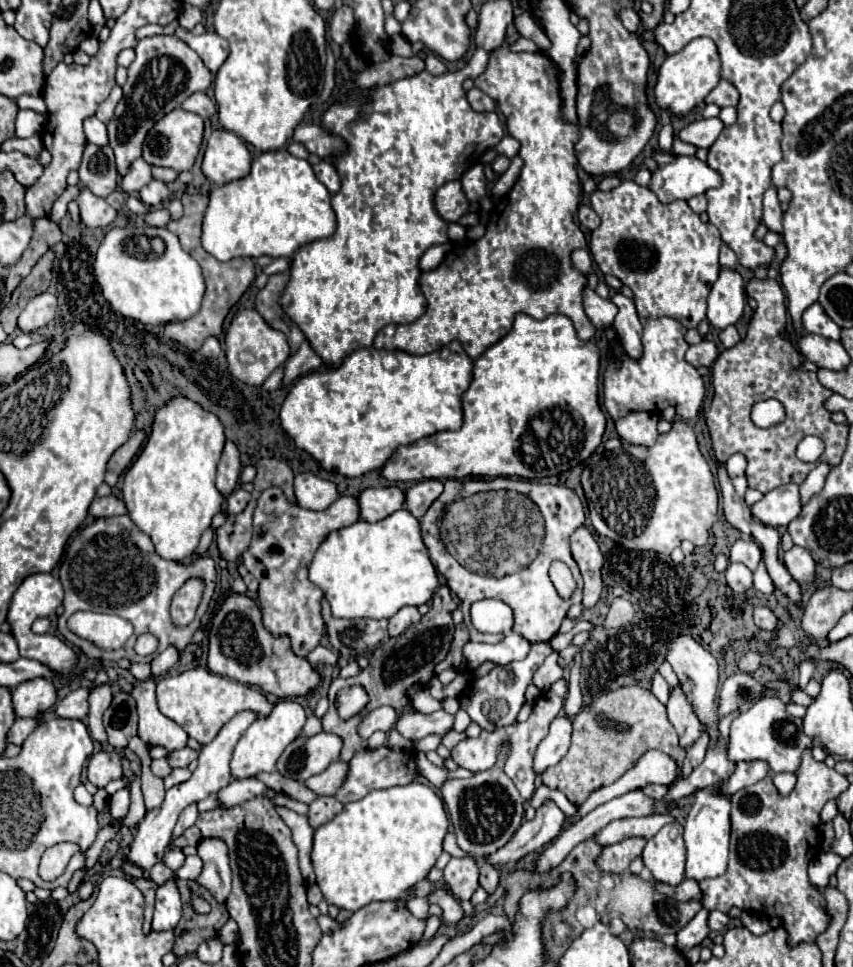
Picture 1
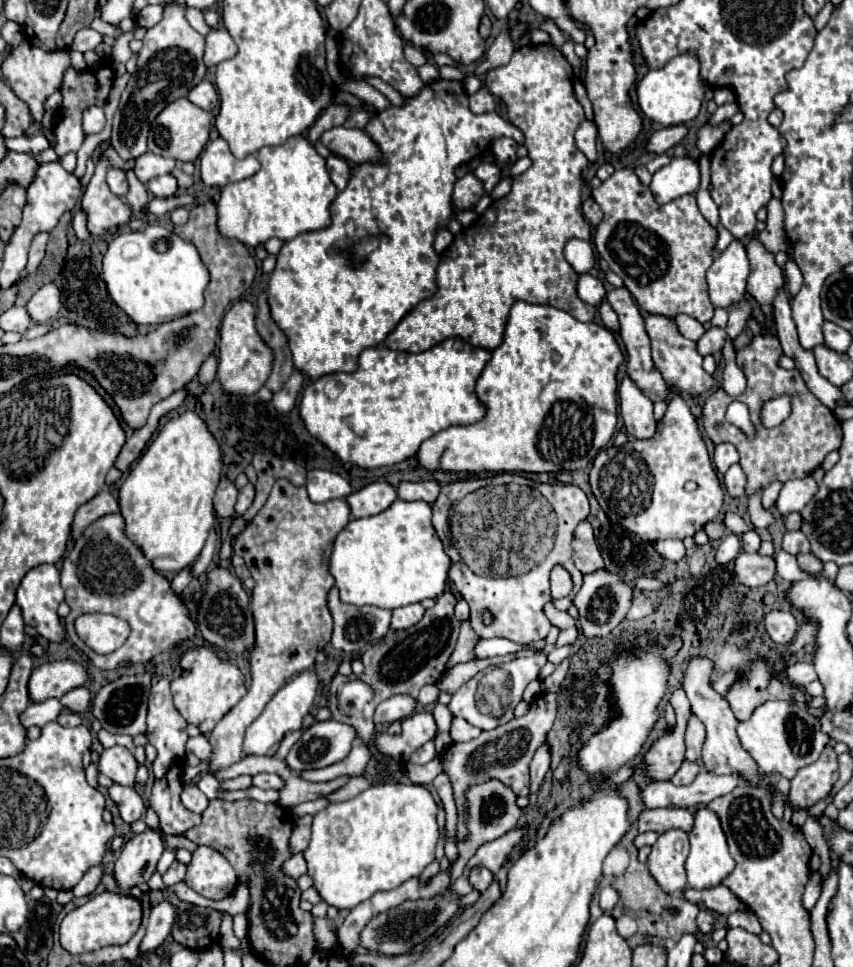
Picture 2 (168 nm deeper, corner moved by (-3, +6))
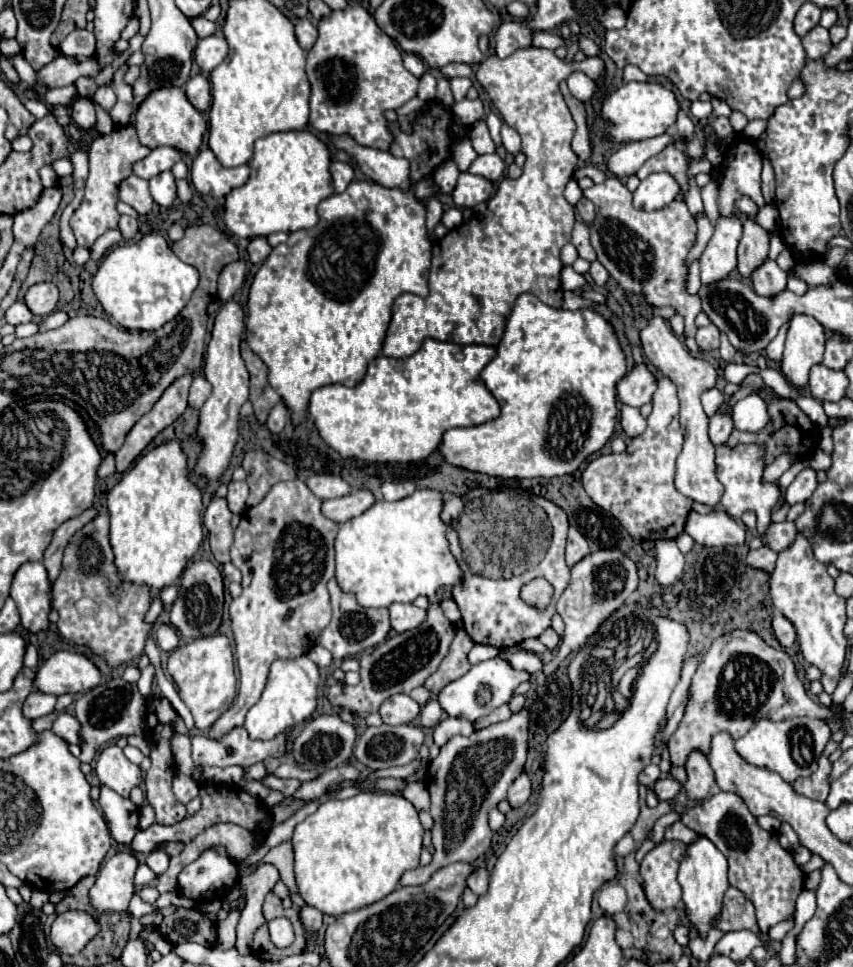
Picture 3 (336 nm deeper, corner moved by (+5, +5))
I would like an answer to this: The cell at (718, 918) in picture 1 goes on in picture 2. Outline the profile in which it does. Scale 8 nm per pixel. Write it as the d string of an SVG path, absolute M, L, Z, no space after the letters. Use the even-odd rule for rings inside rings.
M701 909L697 915L697 929L699 933L711 933L713 931L713 915L707 909Z

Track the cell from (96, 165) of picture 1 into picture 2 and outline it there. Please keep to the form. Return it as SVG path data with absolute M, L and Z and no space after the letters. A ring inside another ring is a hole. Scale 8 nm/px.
M111 169L111 171L109 171L107 183L109 183L109 189L111 189L115 195L119 195L119 197L127 195L127 191L129 191L127 177L125 177L125 173L119 171L119 169Z

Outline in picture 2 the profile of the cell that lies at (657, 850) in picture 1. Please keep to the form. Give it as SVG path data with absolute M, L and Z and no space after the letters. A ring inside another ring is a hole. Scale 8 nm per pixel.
M671 829L659 835L653 851L647 859L649 871L655 877L657 885L665 893L679 893L687 887L685 877L685 859L689 853L687 833L681 829Z

